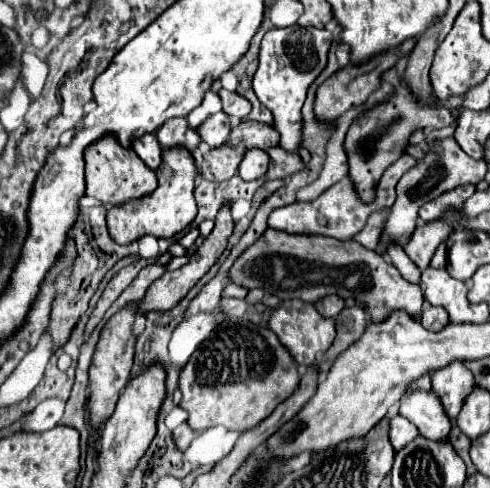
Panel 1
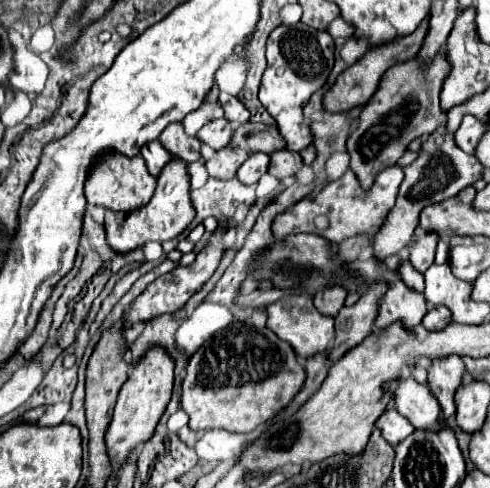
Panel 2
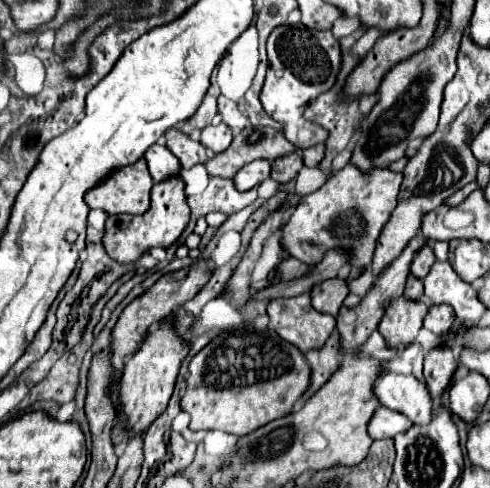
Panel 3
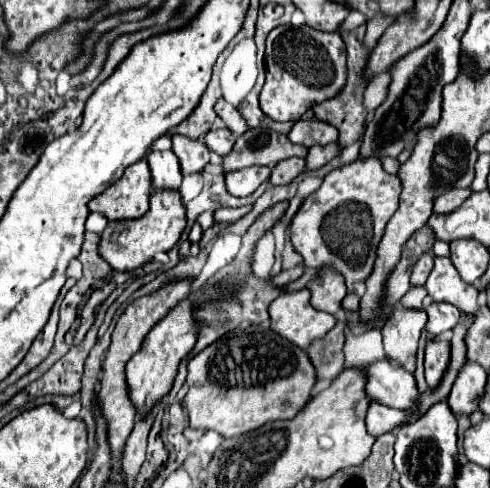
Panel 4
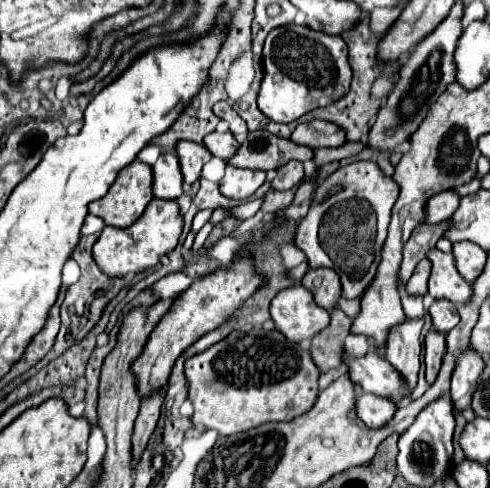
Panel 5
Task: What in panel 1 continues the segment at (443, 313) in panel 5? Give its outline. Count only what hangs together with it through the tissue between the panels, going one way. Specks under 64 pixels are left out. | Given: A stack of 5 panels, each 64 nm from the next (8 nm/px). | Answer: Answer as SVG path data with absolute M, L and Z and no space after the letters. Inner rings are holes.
M428 308L422 314L422 326L430 332L440 332L448 326L448 312L444 308Z

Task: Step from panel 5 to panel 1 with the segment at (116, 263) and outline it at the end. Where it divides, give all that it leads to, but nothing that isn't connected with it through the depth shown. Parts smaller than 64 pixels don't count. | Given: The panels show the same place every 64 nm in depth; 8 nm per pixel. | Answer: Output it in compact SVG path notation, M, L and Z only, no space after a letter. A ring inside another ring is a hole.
M164 152L162 164L156 170L158 186L148 196L140 200L130 200L128 204L118 204L108 210L108 232L118 244L128 244L138 240L144 234L154 234L156 238L172 238L182 232L196 218L196 200L194 200L194 180L198 176L198 168L194 164L194 156L188 152Z

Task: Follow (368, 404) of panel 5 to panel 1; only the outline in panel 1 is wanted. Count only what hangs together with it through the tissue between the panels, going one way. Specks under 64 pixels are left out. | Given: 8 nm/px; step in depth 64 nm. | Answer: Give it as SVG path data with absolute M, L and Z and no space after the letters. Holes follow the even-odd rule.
M400 414L392 416L392 420L390 420L390 442L392 442L394 450L408 446L412 440L416 440L416 436L420 436L420 432L408 418L404 418Z

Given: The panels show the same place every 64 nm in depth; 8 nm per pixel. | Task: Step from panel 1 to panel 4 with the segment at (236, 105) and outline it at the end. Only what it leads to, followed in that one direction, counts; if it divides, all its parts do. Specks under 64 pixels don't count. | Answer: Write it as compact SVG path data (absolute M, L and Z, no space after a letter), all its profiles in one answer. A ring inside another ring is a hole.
M220 98L218 102L216 102L216 114L226 122L226 126L236 134L236 136L240 136L242 132L246 132L248 130L248 124L246 124L246 120L242 118L242 114L230 104L230 102L226 102L224 98Z

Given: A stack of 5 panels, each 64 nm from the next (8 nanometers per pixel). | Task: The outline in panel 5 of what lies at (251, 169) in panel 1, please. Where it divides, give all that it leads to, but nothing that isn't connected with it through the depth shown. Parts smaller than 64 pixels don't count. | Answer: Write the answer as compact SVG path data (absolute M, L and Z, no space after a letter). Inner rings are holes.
M226 166L226 174L220 180L220 192L232 200L246 200L264 184L264 180L266 172Z

